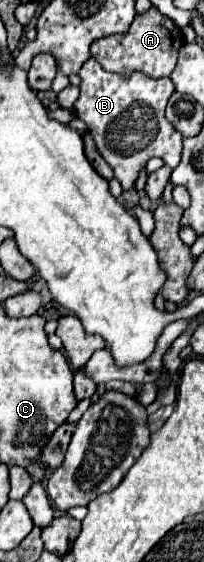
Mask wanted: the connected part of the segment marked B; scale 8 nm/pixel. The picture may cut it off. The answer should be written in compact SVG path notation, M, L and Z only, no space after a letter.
M89 58L81 66L79 76L81 94L73 110L77 118L87 124L99 154L113 168L123 190L131 190L135 186L141 170L155 156L159 156L169 168L179 164L183 136L165 118L167 100L175 90L167 76L151 78L143 72L133 72L129 76L111 74L105 72L95 58Z

